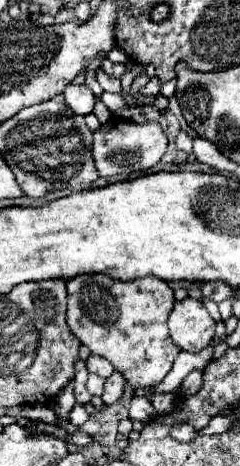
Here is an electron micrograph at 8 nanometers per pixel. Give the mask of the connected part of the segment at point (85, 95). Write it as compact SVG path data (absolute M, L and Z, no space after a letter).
M78 84L66 86L64 98L72 106L72 110L76 114L82 114L82 116L90 114L94 110L94 104L96 104L96 96L92 94L92 90L86 86L78 86Z

